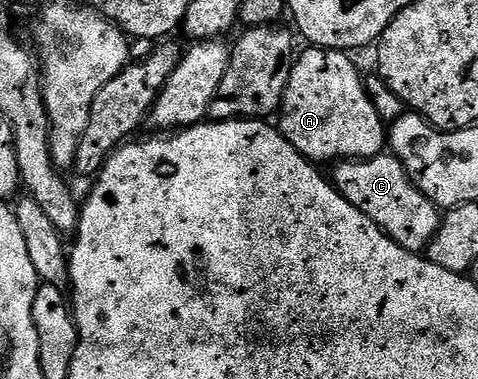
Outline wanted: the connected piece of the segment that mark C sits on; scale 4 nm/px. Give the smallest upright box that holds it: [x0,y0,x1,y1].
[334,151,441,254]

